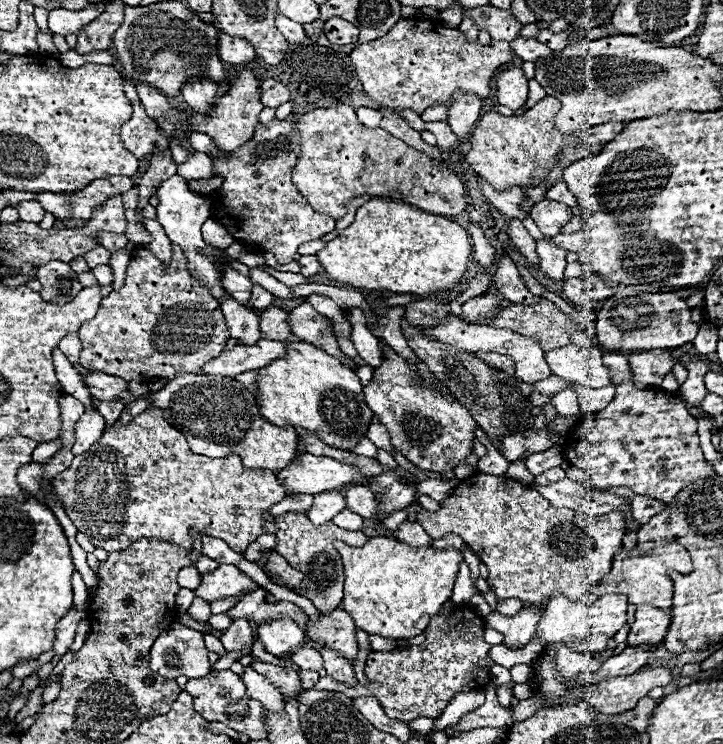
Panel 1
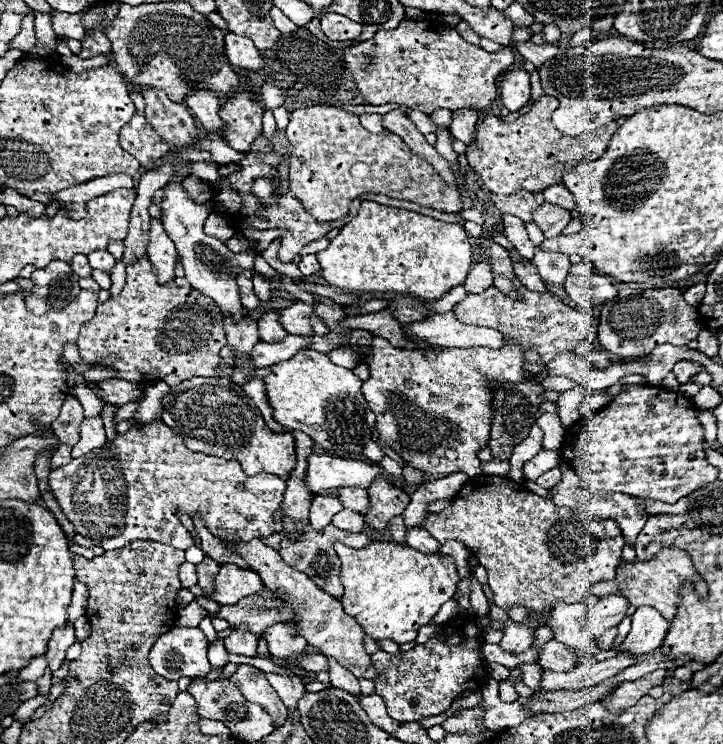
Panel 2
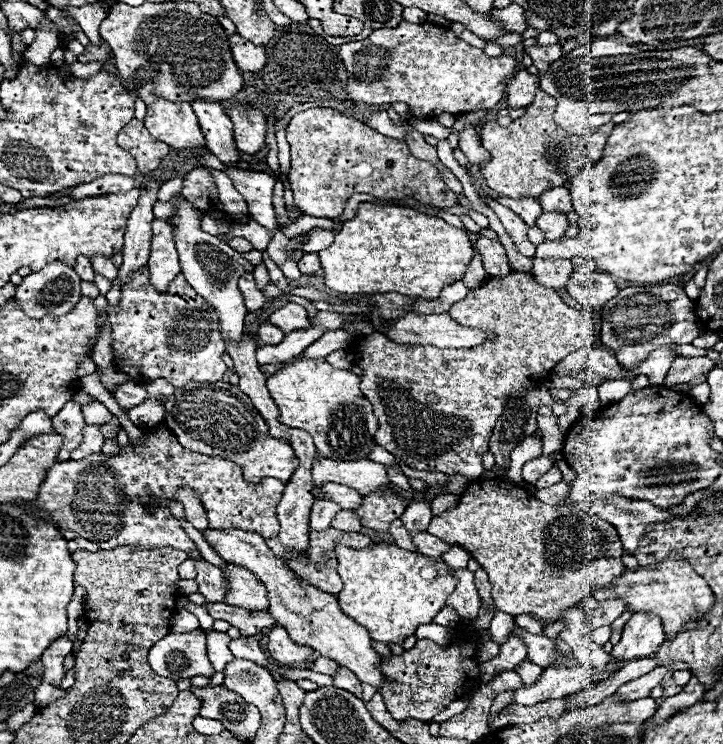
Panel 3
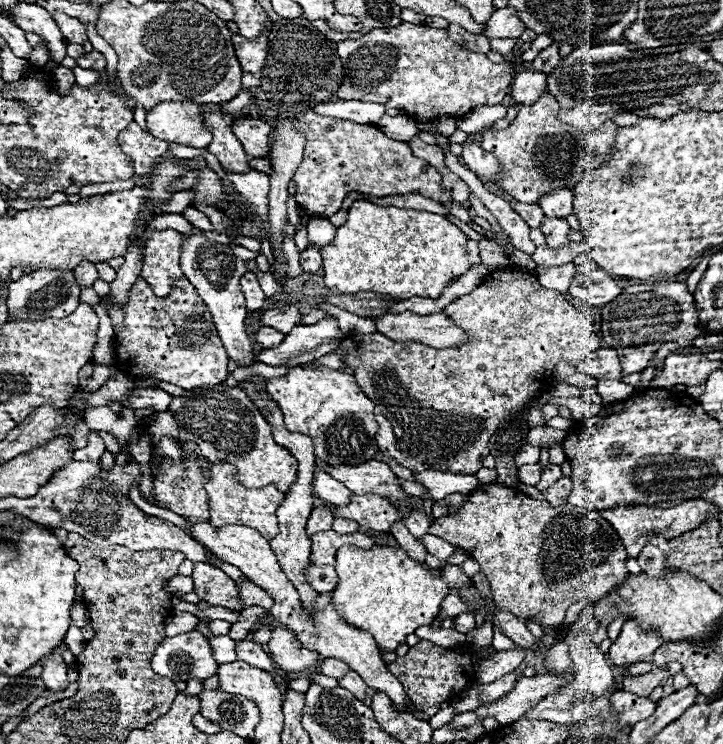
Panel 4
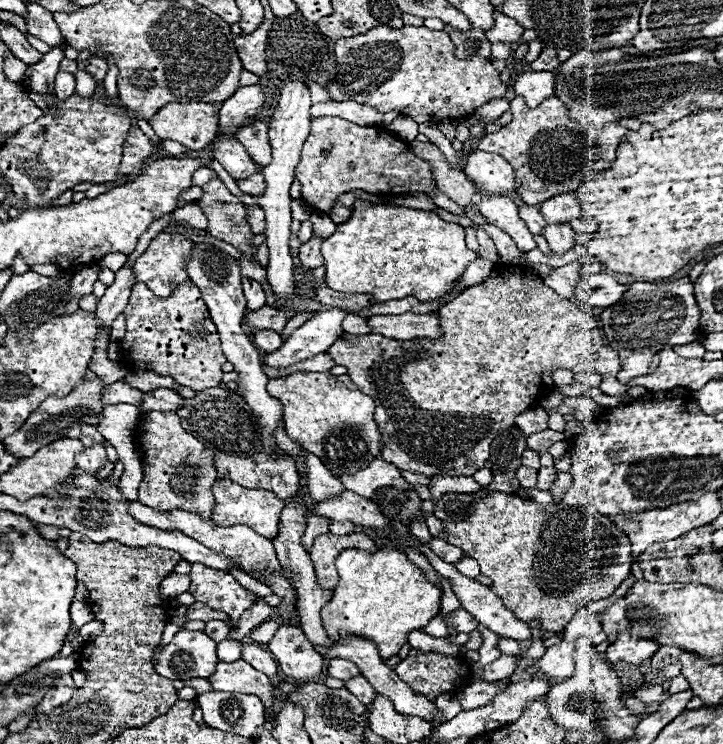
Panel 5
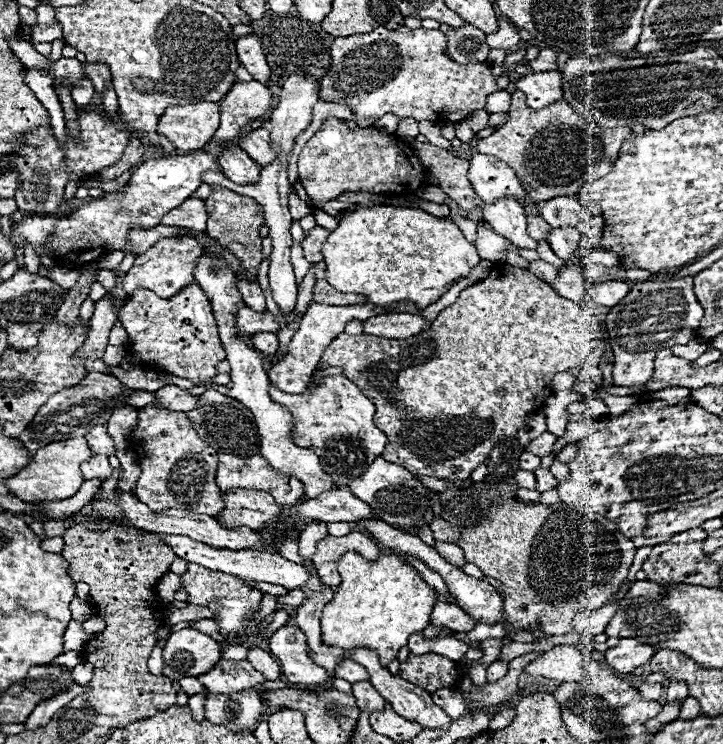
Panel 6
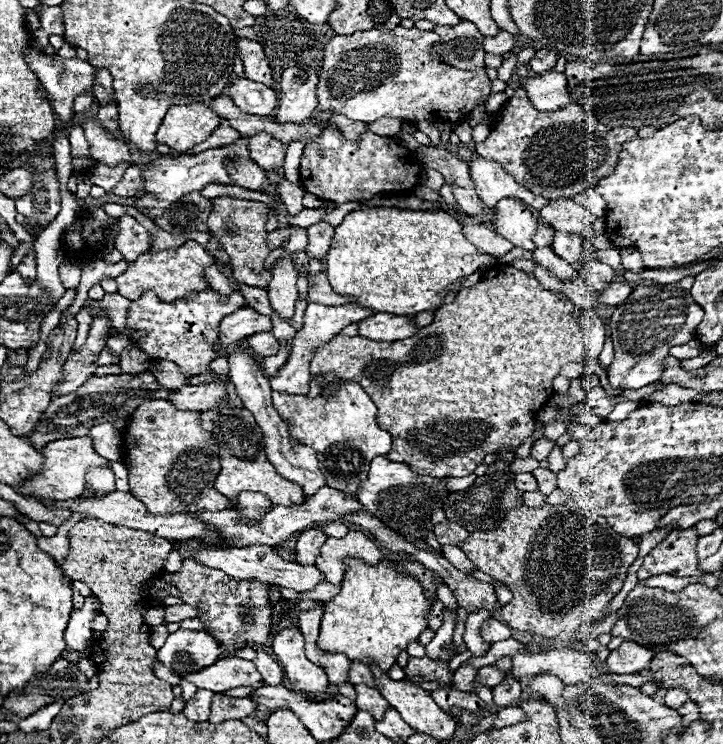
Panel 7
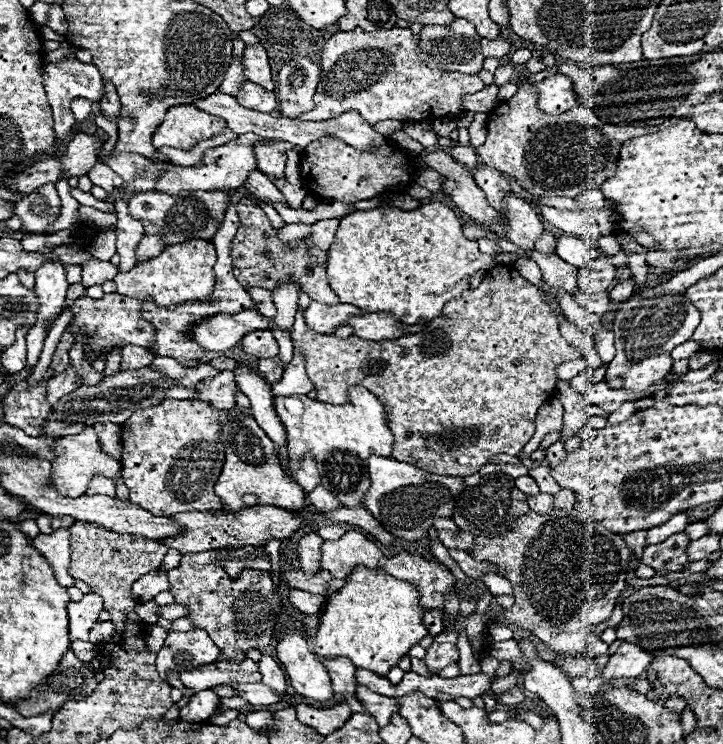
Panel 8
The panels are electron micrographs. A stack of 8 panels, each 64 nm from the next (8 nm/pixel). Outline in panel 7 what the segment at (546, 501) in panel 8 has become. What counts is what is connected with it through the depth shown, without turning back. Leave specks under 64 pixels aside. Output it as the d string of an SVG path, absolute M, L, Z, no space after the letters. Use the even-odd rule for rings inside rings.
M534 490L534 492L524 492L524 494L522 494L522 500L524 500L526 506L530 506L530 508L538 508L538 506L544 504L546 496L540 494L538 490Z

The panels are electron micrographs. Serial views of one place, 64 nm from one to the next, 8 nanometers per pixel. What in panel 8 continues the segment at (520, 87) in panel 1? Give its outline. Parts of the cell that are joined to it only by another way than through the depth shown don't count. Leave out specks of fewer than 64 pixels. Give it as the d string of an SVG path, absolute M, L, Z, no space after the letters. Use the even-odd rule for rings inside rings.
M552 74L540 82L534 82L534 86L538 96L538 108L546 114L562 114L578 106L572 82L564 74Z

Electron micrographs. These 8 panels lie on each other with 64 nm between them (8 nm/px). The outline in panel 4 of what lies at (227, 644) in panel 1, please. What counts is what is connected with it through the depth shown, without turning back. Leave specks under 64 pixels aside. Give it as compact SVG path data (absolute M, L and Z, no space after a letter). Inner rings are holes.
M238 640L236 642L236 656L238 656L238 660L244 660L244 662L256 666L256 668L266 670L266 672L274 670L272 658L254 640Z

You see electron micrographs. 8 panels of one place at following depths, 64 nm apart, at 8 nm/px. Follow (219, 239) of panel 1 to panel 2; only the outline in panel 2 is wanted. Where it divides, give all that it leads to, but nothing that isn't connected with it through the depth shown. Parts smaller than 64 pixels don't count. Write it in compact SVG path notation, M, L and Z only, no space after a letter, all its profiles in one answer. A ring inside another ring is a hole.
M210 214L206 218L203 230L206 234L212 234L212 238L220 238L222 242L226 242L226 240L230 240L234 236L234 230L230 228L228 220L224 216L218 216L218 214Z

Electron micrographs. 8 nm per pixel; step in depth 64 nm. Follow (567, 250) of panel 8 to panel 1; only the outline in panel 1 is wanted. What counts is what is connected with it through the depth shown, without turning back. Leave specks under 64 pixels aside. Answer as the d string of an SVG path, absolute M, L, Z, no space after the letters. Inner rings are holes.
M542 200L536 206L532 206L530 210L530 218L538 224L540 232L546 238L552 238L560 232L562 226L566 226L572 218L572 210L560 202L548 202Z

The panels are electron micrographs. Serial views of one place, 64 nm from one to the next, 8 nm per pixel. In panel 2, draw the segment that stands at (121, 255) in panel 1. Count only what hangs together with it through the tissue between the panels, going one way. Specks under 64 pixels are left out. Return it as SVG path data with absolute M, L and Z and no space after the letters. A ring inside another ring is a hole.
M118 260L116 264L114 264L114 268L112 268L112 288L110 288L110 296L118 296L120 294L120 290L124 288L124 284L126 284L126 266L124 266L124 262L122 260Z

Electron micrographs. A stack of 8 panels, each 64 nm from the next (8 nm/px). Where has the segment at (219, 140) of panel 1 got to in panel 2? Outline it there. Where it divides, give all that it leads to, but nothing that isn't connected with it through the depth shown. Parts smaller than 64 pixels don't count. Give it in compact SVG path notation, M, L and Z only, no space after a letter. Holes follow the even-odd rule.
M248 88L226 98L220 106L220 118L224 122L222 140L230 148L246 152L262 130L262 112L262 106L254 102Z

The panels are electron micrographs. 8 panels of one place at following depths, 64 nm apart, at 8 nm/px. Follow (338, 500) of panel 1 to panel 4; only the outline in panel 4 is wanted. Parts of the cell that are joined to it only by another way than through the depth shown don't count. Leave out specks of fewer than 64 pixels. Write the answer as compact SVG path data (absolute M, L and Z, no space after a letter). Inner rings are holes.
M320 504L312 510L310 518L308 518L308 526L306 526L306 532L308 536L312 534L318 534L318 532L326 532L332 528L332 522L334 522L334 514L332 514L332 504Z

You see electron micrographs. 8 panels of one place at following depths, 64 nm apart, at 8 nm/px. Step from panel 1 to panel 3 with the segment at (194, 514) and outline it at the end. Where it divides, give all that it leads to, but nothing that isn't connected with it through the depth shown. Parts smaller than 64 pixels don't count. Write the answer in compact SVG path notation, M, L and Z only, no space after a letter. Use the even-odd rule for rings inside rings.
M166 426L148 428L146 438L140 444L134 446L128 442L118 454L90 454L82 460L54 464L40 486L38 500L26 502L26 506L36 512L48 512L56 526L74 530L104 550L132 544L144 548L170 546L190 554L196 550L196 544L168 510L168 504L176 500L176 490L180 486L188 486L198 494L200 504L206 510L209 528L240 528L264 538L274 538L280 530L276 518L276 506L284 492L280 480L264 478L252 486L244 482L240 466L224 458L186 450Z

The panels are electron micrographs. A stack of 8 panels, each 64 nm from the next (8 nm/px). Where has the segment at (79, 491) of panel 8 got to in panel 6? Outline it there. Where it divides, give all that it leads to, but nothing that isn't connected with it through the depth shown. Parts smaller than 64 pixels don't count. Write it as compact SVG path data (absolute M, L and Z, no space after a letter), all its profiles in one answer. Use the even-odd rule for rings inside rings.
M70 438L70 440L62 440L62 442L52 442L44 448L40 448L32 456L32 462L28 462L28 466L24 466L24 470L20 474L6 478L4 486L24 502L72 498L84 482L82 472L80 472L80 464L84 460L88 460L90 456L92 456L92 452L90 452L84 438Z

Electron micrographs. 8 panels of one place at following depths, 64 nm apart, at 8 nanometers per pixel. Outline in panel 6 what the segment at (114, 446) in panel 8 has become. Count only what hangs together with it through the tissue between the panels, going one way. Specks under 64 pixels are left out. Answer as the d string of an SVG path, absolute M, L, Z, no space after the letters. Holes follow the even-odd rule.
M92 426L92 428L88 428L88 432L86 432L84 438L86 438L86 442L88 442L88 446L90 446L92 452L100 452L104 456L116 454L112 438L106 434L104 426Z

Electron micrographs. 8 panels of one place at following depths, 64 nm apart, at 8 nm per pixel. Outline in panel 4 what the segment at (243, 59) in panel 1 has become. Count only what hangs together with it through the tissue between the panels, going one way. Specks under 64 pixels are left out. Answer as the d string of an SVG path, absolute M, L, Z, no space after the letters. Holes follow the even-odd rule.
M269 19L262 36L256 38L256 40L248 40L248 38L244 38L240 34L232 36L236 58L238 58L244 72L256 74L256 72L260 72L264 68L268 53L268 34L272 26L273 22Z

